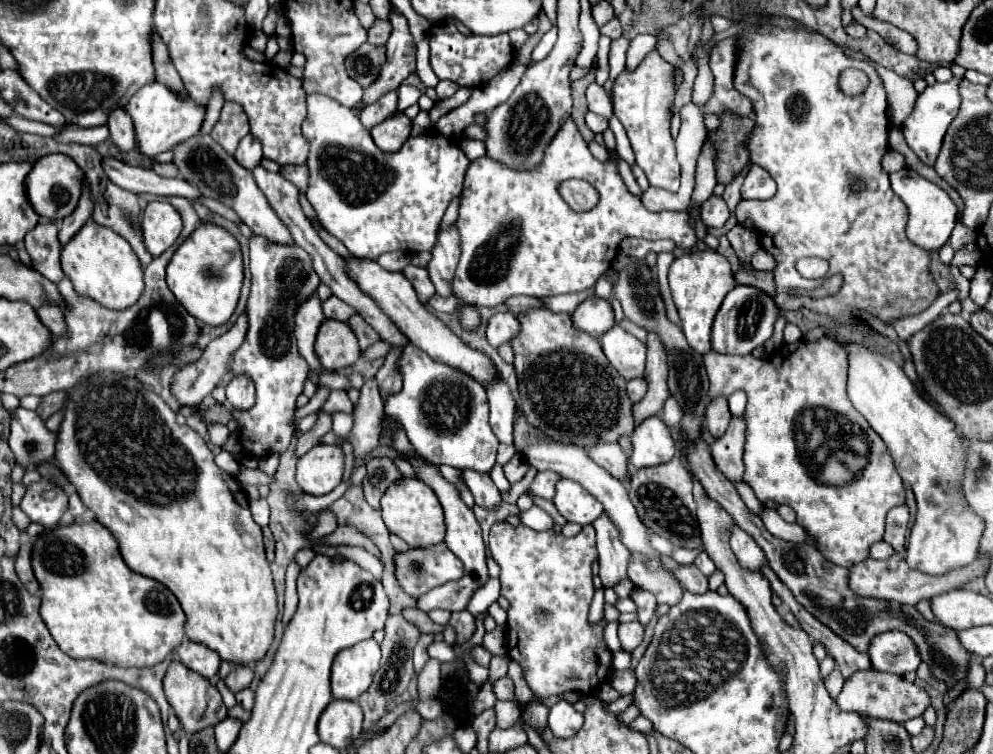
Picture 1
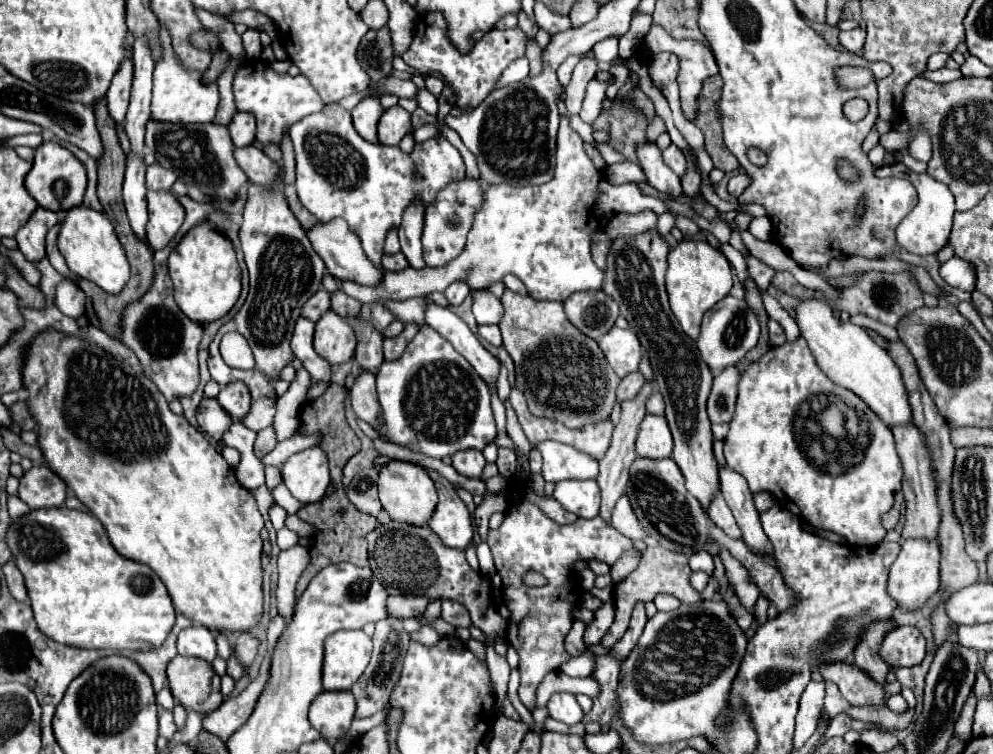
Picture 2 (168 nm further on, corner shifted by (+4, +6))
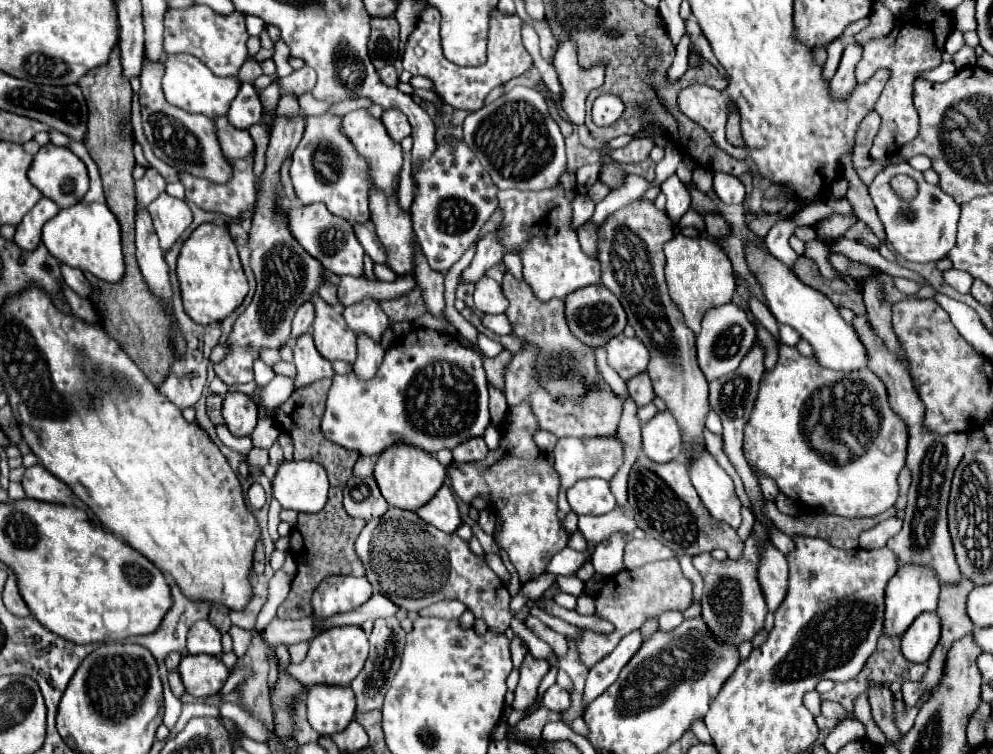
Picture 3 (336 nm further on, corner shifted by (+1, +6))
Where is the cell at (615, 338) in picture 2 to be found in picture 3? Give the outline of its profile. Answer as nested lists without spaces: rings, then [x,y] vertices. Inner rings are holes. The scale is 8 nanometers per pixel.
[[[615,336],[607,344],[607,362],[609,366],[627,382],[633,376],[647,370],[649,350],[637,338]]]

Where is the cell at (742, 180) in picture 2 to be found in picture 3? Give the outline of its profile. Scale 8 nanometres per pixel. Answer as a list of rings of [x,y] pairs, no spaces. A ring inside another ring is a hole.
[[[713,172],[713,190],[723,204],[741,204],[745,200],[745,186],[737,176]]]

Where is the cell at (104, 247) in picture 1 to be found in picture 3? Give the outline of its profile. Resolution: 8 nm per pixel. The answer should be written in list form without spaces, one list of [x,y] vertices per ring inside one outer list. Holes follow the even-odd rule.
[[[77,202],[75,206],[59,210],[57,216],[53,216],[49,224],[43,226],[41,240],[51,256],[55,256],[59,262],[71,268],[81,268],[83,272],[87,270],[105,282],[119,282],[125,272],[119,224],[105,202]]]

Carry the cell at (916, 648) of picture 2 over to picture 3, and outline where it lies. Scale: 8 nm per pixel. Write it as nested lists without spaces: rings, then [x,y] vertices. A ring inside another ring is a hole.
[[[923,612],[901,638],[901,652],[911,662],[927,662],[939,642],[941,622],[937,612]]]

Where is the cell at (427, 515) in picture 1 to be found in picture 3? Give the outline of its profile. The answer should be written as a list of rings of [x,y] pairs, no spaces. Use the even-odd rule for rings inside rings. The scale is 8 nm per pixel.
[[[399,442],[399,444],[385,448],[379,454],[373,476],[379,484],[383,498],[391,506],[405,508],[405,510],[417,510],[421,504],[427,504],[427,500],[431,500],[431,496],[443,486],[445,468],[441,466],[441,462],[433,454],[429,454],[421,448],[415,448],[407,442]]]

